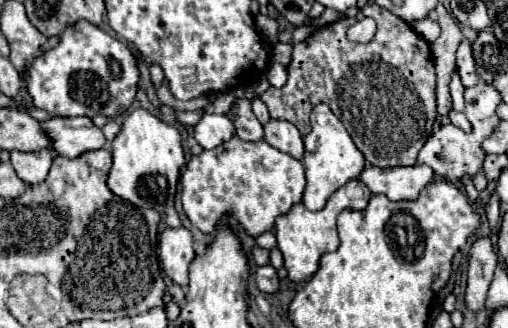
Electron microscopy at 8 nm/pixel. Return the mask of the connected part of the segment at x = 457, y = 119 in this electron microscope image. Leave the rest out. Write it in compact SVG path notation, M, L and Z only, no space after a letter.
M450 110L448 118L452 120L452 124L454 124L454 126L458 126L458 128L460 128L460 130L464 130L466 134L470 134L472 126L470 126L470 122L466 120L466 116L464 116L464 114L460 114L460 112L454 112L454 110Z

